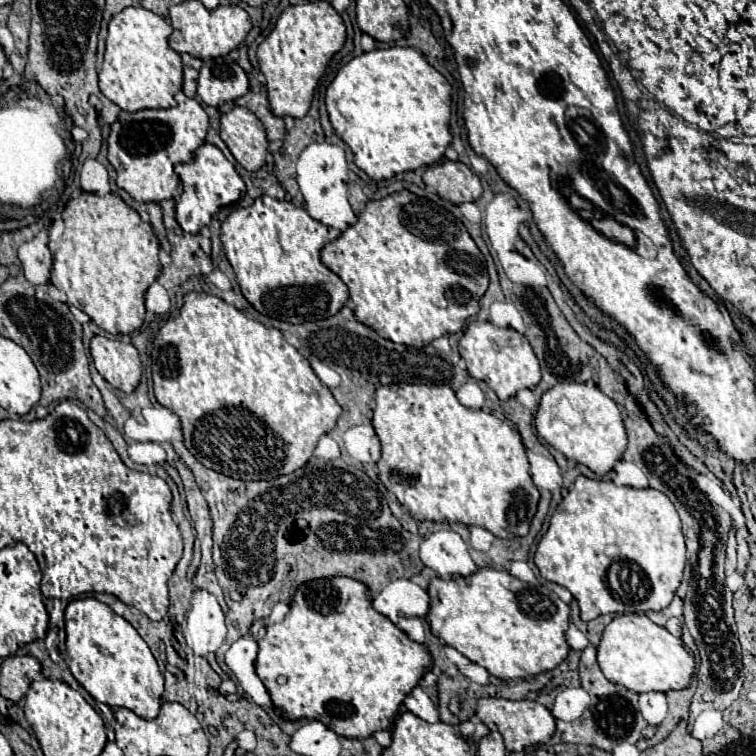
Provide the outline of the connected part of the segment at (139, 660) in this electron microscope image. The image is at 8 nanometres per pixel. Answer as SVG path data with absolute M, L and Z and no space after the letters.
M92 597L68 603L64 659L76 681L96 701L110 707L126 707L144 719L158 715L164 691L164 677L158 671L158 663L138 631L108 605Z

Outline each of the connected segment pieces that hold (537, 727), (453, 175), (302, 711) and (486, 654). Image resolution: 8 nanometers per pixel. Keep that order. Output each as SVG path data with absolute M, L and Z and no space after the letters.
M494 697L480 699L476 707L476 715L490 731L498 731L504 737L508 751L524 751L532 745L548 743L556 731L556 719L552 717L552 713L544 705L528 699L522 701L508 701L508 699L494 699Z
M444 159L428 167L422 179L426 185L434 187L440 197L456 205L466 201L476 201L482 195L480 179L460 161Z
M346 577L316 579L298 587L288 615L268 625L258 647L256 673L268 689L274 707L288 719L322 721L334 733L348 739L364 739L386 729L404 697L418 685L422 675L432 669L430 651L422 643L412 641L390 619L374 611L364 583Z
M484 567L472 573L470 577L458 577L458 579L434 577L430 581L428 593L430 593L430 611L426 619L432 627L432 633L446 645L458 649L472 663L488 669L490 675L498 679L504 681L524 679L526 675L550 671L558 663L562 663L570 651L564 637L564 631L568 629L570 623L568 621L570 607L554 591L528 585L512 577L508 571Z

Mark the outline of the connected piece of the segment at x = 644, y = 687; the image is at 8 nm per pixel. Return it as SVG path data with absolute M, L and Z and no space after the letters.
M630 613L618 615L606 625L598 645L598 665L608 681L624 685L634 693L666 693L688 687L694 673L694 655L684 647L680 637L674 637L664 627L652 623L646 615Z

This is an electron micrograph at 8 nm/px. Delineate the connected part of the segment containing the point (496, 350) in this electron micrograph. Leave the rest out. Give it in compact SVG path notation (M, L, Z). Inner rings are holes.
M472 321L466 327L458 349L466 361L468 373L474 379L484 381L502 401L514 397L520 389L532 389L540 381L540 365L534 351L528 339L514 329L502 329L490 321Z

